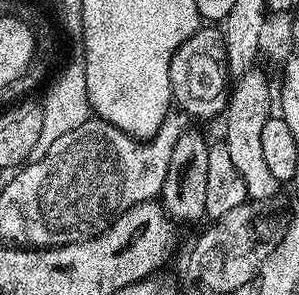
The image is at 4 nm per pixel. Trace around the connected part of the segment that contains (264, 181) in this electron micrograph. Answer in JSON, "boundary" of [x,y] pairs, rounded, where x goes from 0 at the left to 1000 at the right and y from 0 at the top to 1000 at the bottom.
{"boundary":[[[843,227],[813,258],[789,264],[759,353],[746,373],[753,397],[753,464],[746,485],[786,553],[786,580],[813,620],[826,620],[826,671],[836,685],[900,681],[923,661],[933,620],[880,539],[880,427],[920,369],[920,302],[900,292],[900,261],[866,227]]]}

